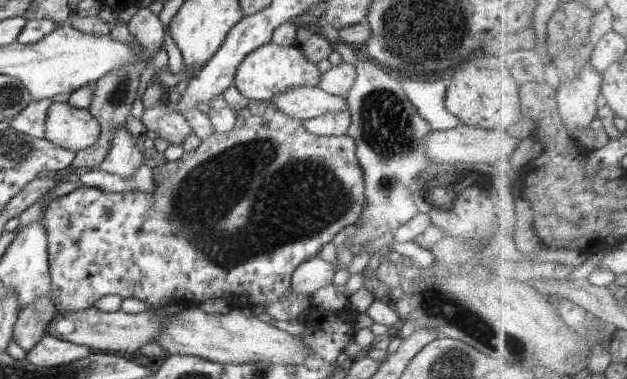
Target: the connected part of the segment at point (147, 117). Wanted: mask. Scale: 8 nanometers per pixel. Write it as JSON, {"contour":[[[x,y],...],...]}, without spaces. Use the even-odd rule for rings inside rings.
{"contour":[[[166,95],[158,101],[156,106],[144,109],[140,120],[147,130],[156,132],[160,138],[167,140],[170,145],[182,145],[188,135],[192,134],[192,128],[182,113],[168,109]]]}

